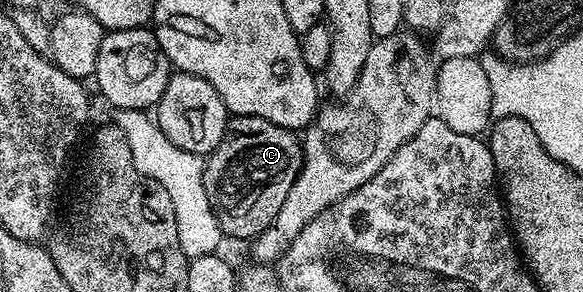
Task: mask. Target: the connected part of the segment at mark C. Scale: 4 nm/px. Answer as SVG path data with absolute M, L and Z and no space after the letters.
M234 116L223 139L204 158L203 187L210 201L211 211L226 238L257 238L279 215L279 209L284 206L284 199L291 191L301 167L302 142L293 137L296 136L290 130L267 119Z

